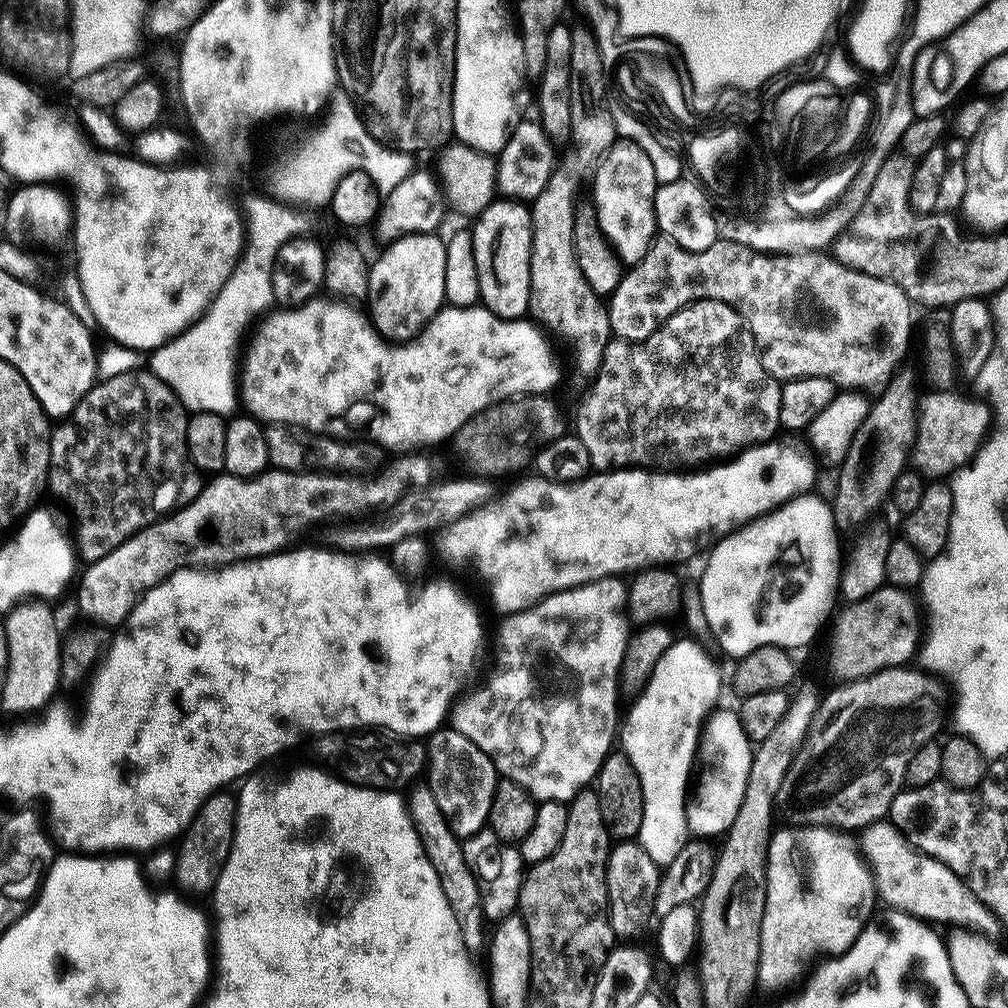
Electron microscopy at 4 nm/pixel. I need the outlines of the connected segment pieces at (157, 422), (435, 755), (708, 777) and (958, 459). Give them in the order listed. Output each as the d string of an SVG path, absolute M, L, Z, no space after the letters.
M139 370L93 384L71 417L53 427L48 488L72 511L76 523L74 548L81 561L106 558L110 550L177 507L180 475L184 472L184 460L186 464L189 459L189 415L175 389L151 370Z
M441 726L427 737L428 763L426 765L426 783L434 794L446 822L461 838L481 832L488 823L490 806L498 783L496 763L485 754L466 734L457 728Z
M720 706L708 713L700 734L698 775L694 780L695 796L686 805L688 829L693 837L721 837L727 833L734 818L738 818L738 810L746 794L746 782L750 778L753 751L754 745L746 730L742 730L740 713L735 707Z
M928 390L921 395L916 409L916 438L912 444L910 460L916 463L920 472L925 472L928 478L948 478L953 472L963 468L971 461L984 442L984 437L990 431L991 413L983 399L971 400L968 396L959 396L956 390Z

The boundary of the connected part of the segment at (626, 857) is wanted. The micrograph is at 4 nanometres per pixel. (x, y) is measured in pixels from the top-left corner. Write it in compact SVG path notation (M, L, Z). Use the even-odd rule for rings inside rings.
M620 842L617 845L608 854L608 914L617 937L624 942L636 942L639 936L653 931L658 916L656 896L662 868L642 850L640 843Z

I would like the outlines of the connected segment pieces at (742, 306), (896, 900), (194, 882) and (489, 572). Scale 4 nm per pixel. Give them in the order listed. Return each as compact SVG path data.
M667 238L653 240L644 257L623 273L617 288L607 297L606 307L608 321L612 327L612 335L615 339L633 342L650 338L650 334L657 332L675 312L682 310L696 300L717 300L718 302L726 302L732 308L735 308L744 320L748 331L751 332L752 339L756 341L756 347L760 351L760 360L764 363L764 369L775 380L781 382L797 380L803 376L821 376L822 378L830 378L844 390L859 390L865 394L876 394L886 389L897 373L901 371L900 363L903 362L904 355L908 352L908 343L912 340L912 311L914 311L914 305L909 300L908 295L900 289L900 285L894 283L893 280L874 278L870 274L862 274L858 270L847 268L842 262L838 262L835 256L824 250L784 251L773 254L771 252L759 252L749 245L740 245L736 241L723 238L717 238L714 246L706 246L706 250L701 252L686 250L682 245L675 244L673 240Z
M887 819L875 820L866 825L859 836L859 855L872 873L877 897L881 901L884 899L889 909L937 925L967 926L985 934L1001 931L1002 925L996 915L985 904L978 902L975 894L960 881L958 874L925 852L918 851L895 824Z
M221 790L215 792L210 798L206 798L206 802L193 818L192 825L179 841L179 844L181 843L180 848L175 849L176 871L174 880L175 883L181 884L179 887L185 893L211 893L218 874L230 854L230 846L234 838L234 826L236 825L236 796L230 793L231 791Z
M773 438L767 444L756 444L723 462L713 463L707 470L688 470L683 474L676 470L617 468L615 470L593 471L591 473L593 476L589 480L580 480L577 484L559 484L558 481L547 480L544 476L532 476L529 480L520 480L517 484L510 485L500 497L497 495L487 503L477 505L472 512L465 513L464 516L458 517L450 524L445 524L443 528L439 529L440 541L434 544L434 548L435 551L436 548L440 551L440 556L446 563L453 564L456 568L473 568L477 578L492 591L492 604L500 611L500 614L520 612L531 604L537 604L539 600L553 592L565 592L567 588L577 588L607 576L620 578L625 575L623 572L635 574L645 568L668 566L673 563L671 560L684 560L695 550L696 539L703 532L712 531L716 532L715 534L727 534L750 523L751 520L757 520L759 516L773 512L775 508L780 507L781 504L786 503L794 496L811 493L813 491L812 483L816 480L818 464L803 447L801 448L795 448L792 444L783 444L780 438Z

